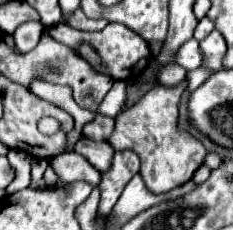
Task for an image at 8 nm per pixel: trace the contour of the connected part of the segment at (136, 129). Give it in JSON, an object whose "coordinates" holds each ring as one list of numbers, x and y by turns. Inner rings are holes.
{"coordinates":[[188,78,176,86,154,86,132,108,126,108,118,114,118,126,108,138,116,150,134,150,140,156,140,174,146,182,146,188,154,194,168,192,192,180,194,172,204,164,206,158,206,148,178,126,178,102,186,86]]}

